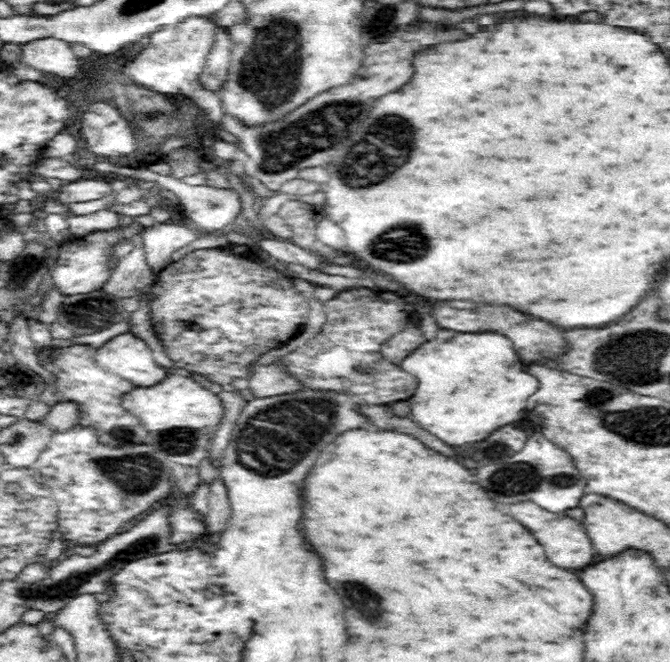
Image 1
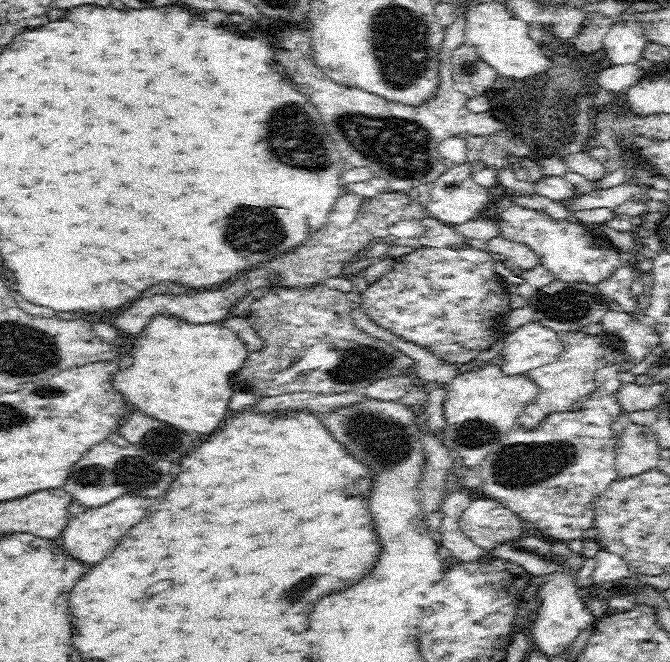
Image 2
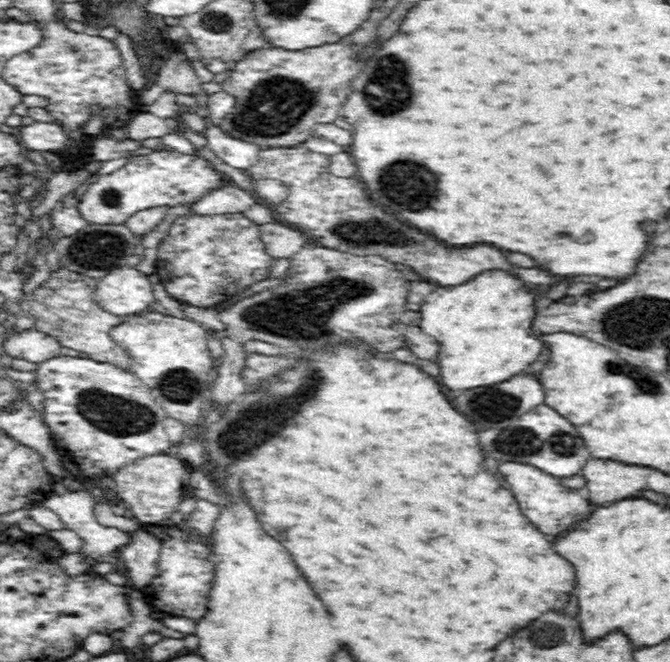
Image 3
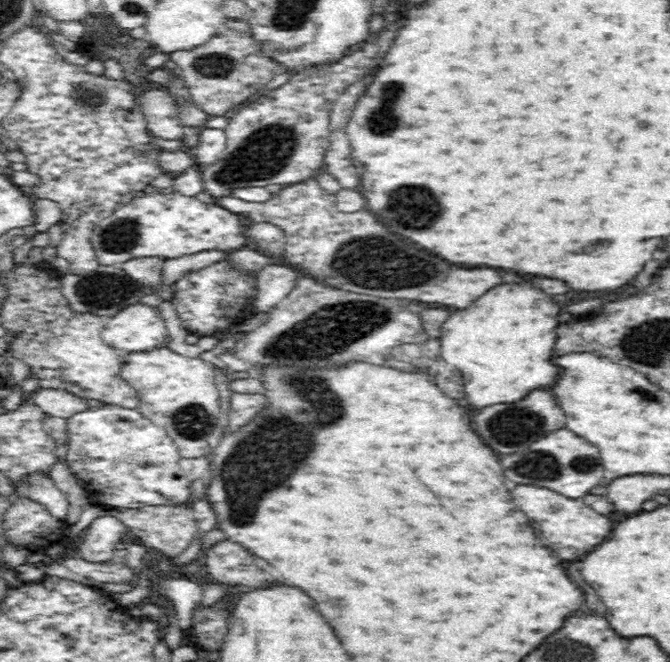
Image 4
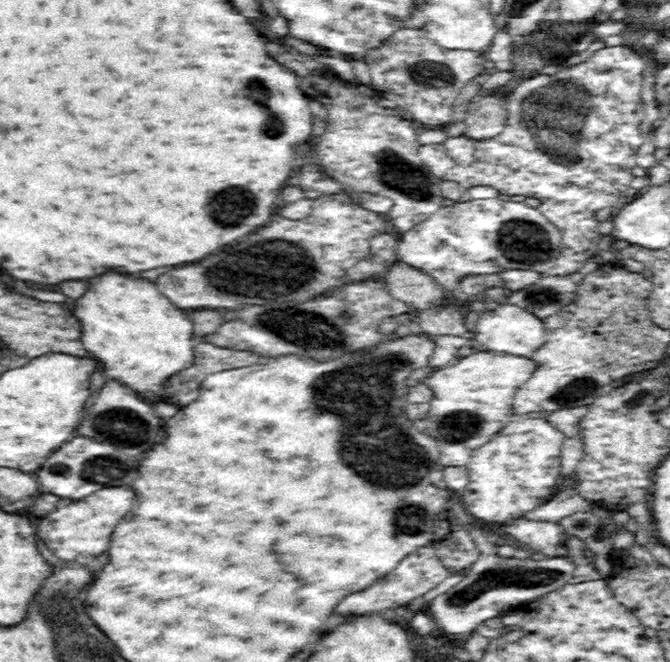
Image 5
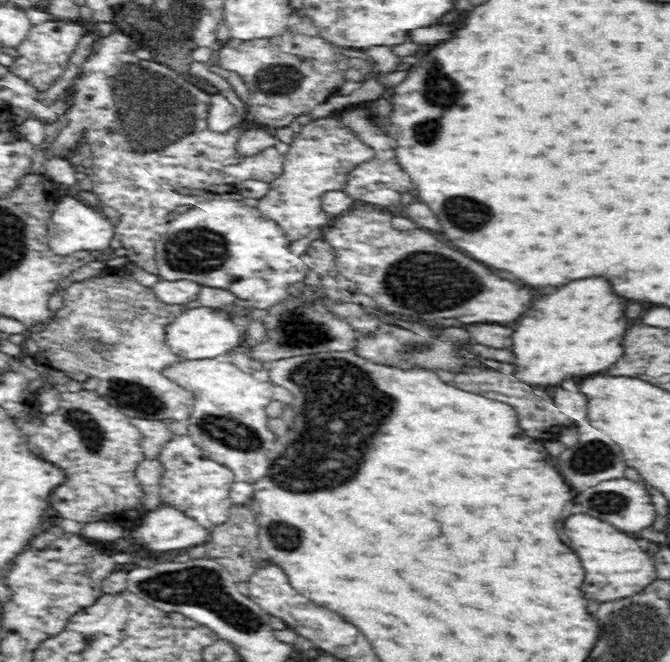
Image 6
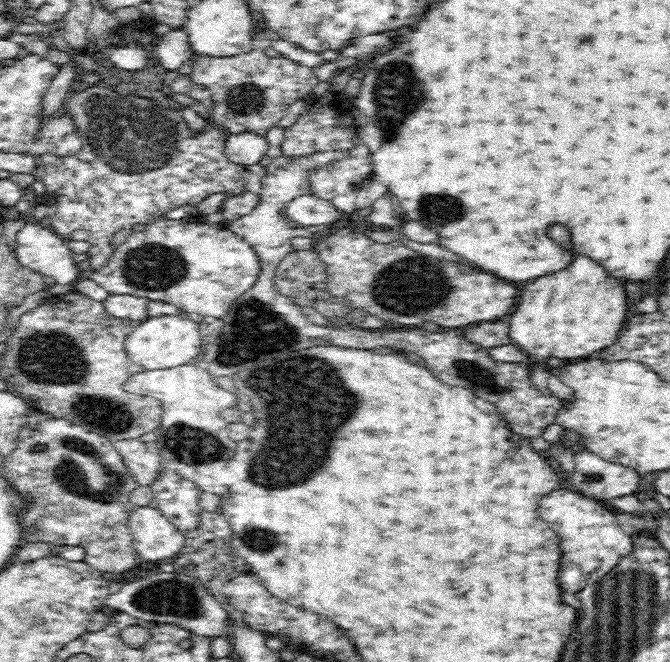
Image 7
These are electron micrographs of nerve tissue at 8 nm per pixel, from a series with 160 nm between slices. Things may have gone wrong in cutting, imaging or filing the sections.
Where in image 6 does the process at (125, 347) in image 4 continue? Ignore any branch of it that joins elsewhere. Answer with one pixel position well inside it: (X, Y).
(200, 332)

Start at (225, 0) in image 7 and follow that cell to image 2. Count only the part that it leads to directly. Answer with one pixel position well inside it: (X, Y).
(504, 43)

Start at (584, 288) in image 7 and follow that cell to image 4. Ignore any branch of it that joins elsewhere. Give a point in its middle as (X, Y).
(504, 349)

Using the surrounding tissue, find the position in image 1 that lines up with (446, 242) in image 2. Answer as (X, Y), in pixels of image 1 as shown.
(233, 240)

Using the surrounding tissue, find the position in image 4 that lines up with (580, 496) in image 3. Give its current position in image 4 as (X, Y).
(596, 522)

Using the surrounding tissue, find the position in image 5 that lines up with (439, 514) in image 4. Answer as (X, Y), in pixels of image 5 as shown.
(209, 523)

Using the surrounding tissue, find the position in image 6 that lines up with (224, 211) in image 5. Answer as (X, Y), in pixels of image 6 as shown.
(470, 230)

